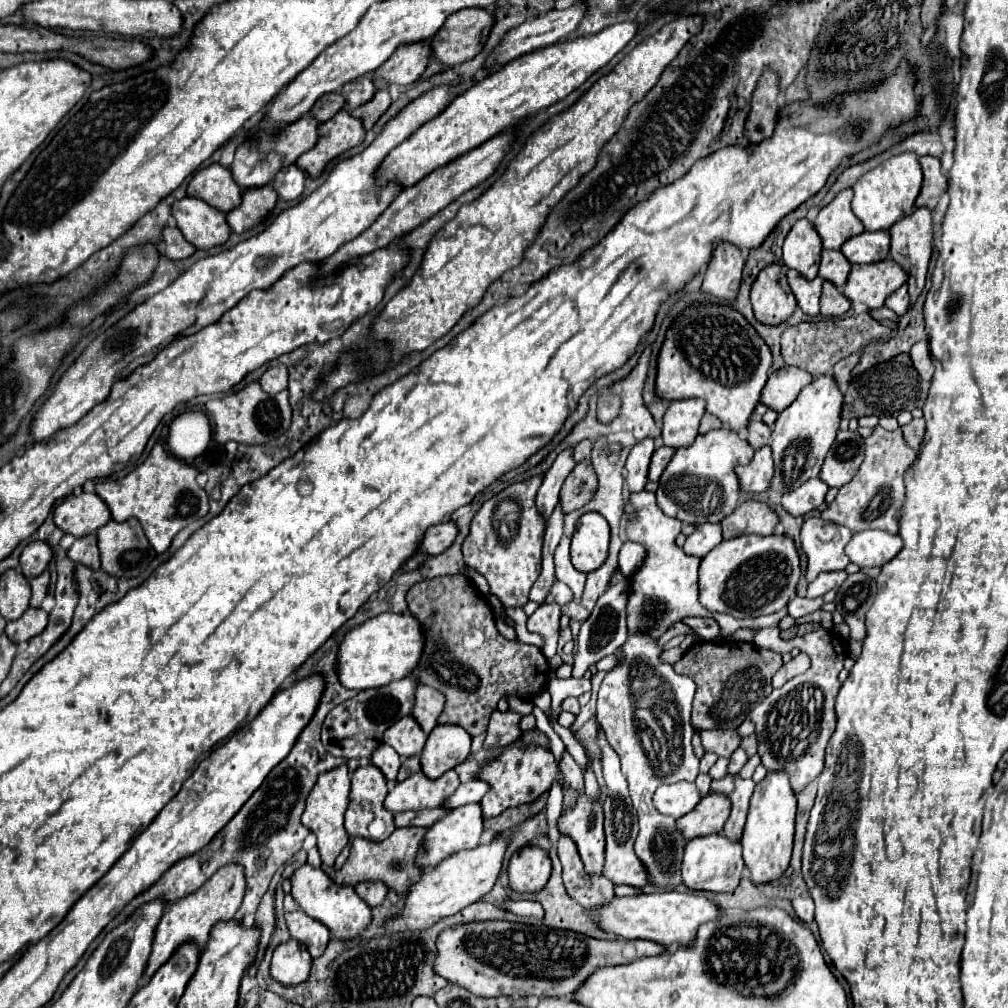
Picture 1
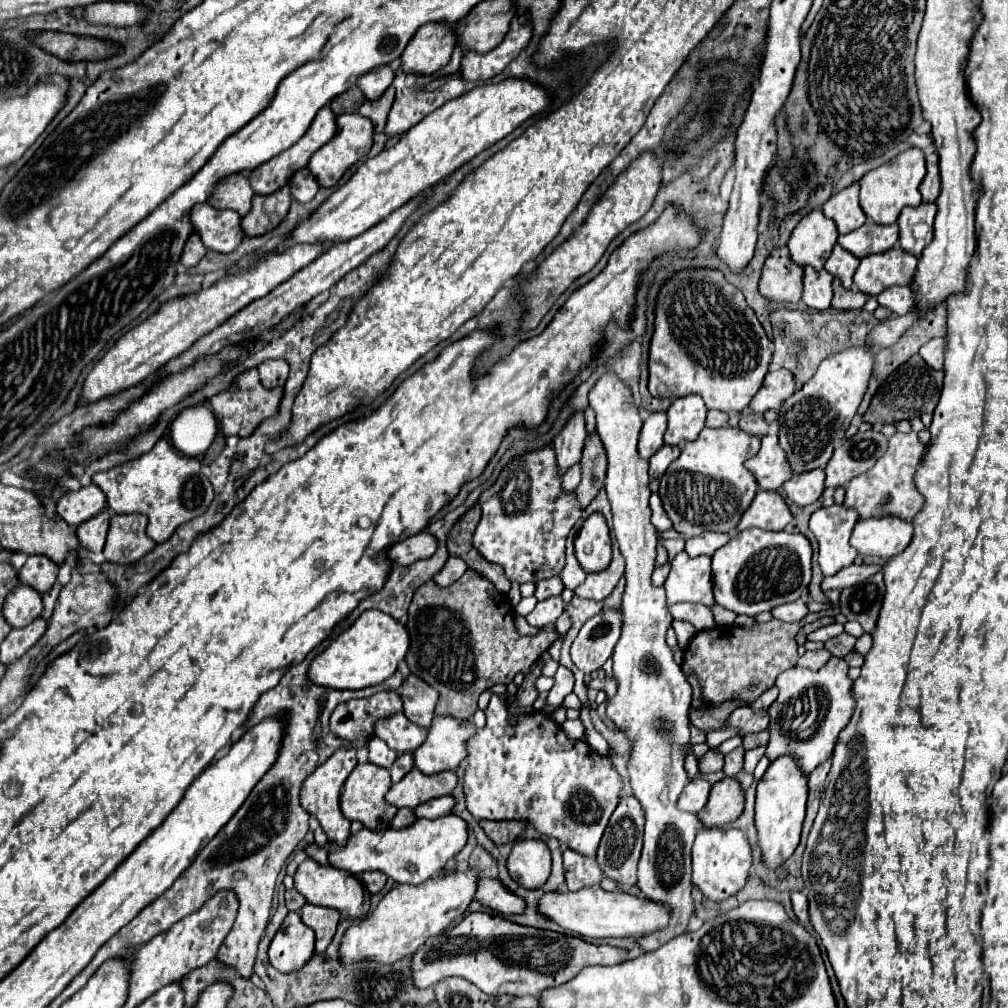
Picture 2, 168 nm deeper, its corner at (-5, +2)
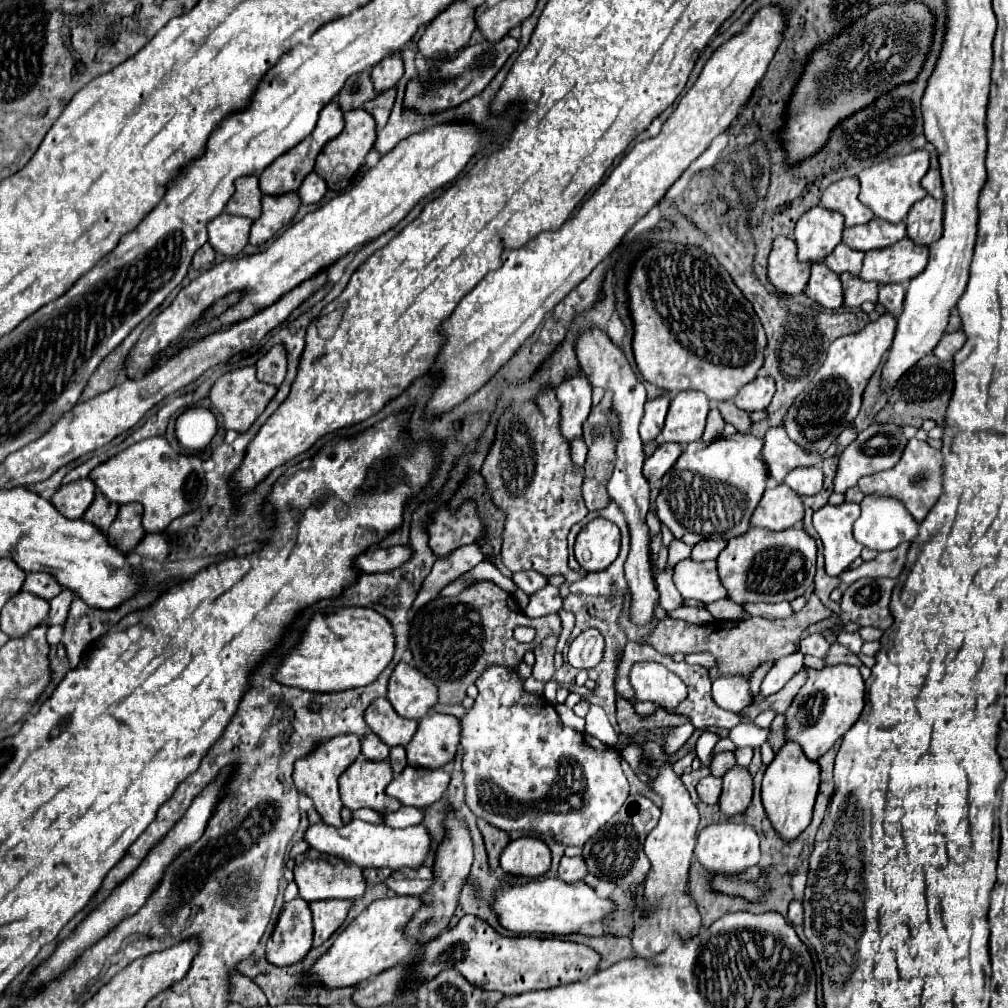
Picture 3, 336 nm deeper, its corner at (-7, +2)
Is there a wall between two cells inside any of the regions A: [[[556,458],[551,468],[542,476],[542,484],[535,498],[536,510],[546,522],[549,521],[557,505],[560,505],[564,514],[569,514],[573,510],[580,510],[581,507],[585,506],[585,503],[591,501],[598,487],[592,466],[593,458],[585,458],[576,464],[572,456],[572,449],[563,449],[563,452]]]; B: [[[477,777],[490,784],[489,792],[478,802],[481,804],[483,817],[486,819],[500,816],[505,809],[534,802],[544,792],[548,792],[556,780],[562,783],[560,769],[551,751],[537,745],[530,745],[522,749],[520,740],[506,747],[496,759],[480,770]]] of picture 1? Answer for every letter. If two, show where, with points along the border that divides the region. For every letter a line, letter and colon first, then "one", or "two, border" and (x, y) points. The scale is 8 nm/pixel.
A: two, border (576, 464), (564, 479), (558, 495), (558, 504)
B: one

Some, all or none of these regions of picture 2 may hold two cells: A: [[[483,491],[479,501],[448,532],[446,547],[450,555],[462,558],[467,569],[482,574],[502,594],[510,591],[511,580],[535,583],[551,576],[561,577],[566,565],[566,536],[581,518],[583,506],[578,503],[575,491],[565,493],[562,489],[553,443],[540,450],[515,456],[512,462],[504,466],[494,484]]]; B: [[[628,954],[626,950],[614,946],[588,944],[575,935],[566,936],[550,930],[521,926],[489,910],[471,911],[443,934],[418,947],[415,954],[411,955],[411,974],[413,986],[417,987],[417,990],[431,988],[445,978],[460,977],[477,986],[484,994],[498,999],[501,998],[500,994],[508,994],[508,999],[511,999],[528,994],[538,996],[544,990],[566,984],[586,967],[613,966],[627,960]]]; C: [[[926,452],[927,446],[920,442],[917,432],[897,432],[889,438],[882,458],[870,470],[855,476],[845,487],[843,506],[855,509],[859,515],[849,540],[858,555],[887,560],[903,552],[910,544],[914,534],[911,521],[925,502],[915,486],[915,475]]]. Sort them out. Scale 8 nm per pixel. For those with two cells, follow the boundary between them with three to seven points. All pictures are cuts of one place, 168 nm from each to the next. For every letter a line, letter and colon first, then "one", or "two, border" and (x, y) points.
A: two, border (479, 501), (481, 513), (472, 536), (473, 546), (488, 561), (497, 563), (510, 580)
B: one
C: two, border (859, 519), (872, 516), (894, 515), (910, 521)

